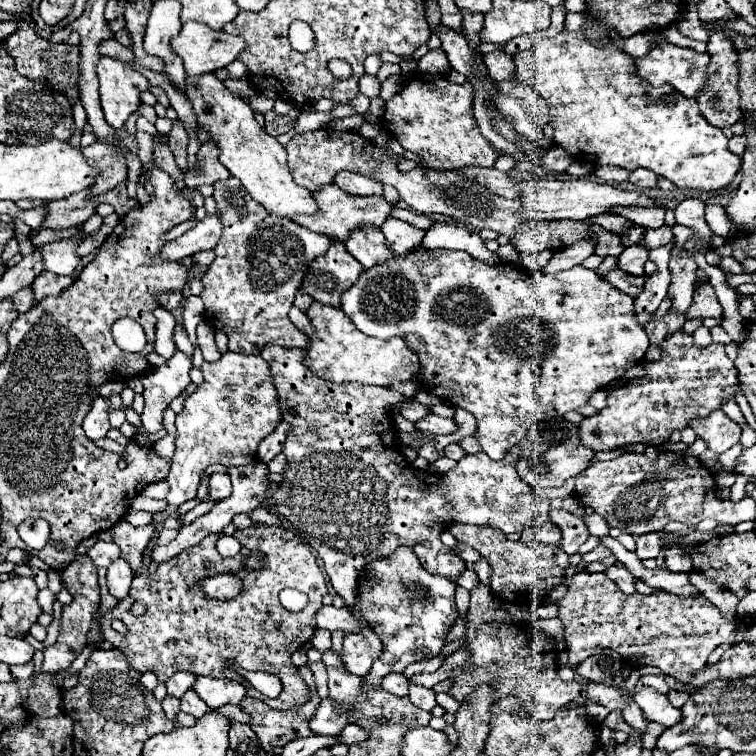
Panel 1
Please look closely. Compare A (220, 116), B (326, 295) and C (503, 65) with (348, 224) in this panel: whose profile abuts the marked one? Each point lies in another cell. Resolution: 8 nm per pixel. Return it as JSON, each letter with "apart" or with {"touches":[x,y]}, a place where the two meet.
{"A":{"touches":[308,214]},"B":{"touches":[337,239]},"C":"apart"}

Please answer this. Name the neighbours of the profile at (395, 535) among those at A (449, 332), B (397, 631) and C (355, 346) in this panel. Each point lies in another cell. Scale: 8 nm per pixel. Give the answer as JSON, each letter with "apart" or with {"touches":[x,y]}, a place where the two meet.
{"A":{"touches":[500,457]},"B":{"touches":[390,553]},"C":{"touches":[335,382]}}

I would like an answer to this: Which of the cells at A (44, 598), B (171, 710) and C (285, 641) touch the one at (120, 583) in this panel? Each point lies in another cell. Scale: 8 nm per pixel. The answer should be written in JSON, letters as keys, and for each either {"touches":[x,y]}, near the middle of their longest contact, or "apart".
{"A":"apart","B":"apart","C":{"touches":[128,591]}}

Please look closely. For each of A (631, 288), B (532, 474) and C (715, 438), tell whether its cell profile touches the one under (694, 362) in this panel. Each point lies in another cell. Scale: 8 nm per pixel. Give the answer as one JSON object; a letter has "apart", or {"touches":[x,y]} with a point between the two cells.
{"A":"apart","B":{"touches":[581,442]},"C":{"touches":[705,416]}}

